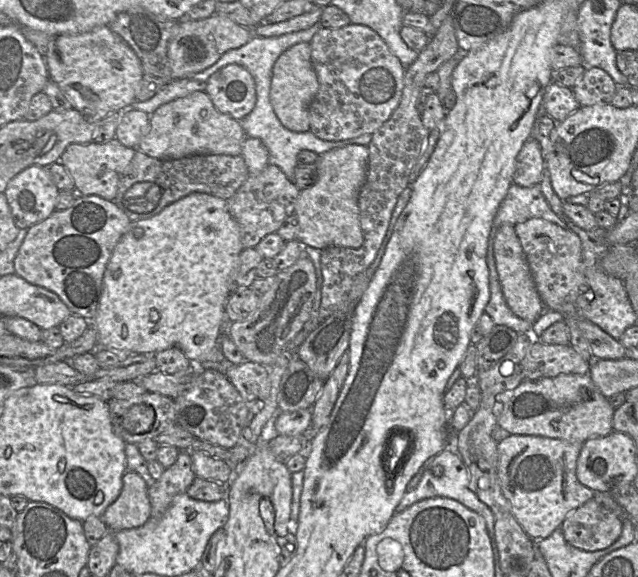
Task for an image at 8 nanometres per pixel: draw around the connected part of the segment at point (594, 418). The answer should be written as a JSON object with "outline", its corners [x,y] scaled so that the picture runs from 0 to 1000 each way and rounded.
{"outline":[[[878,648],[871,653],[820,659],[806,674],[781,721],[781,737],[799,752],[851,756],[915,768],[961,747],[964,709],[933,669],[923,648]]]}

